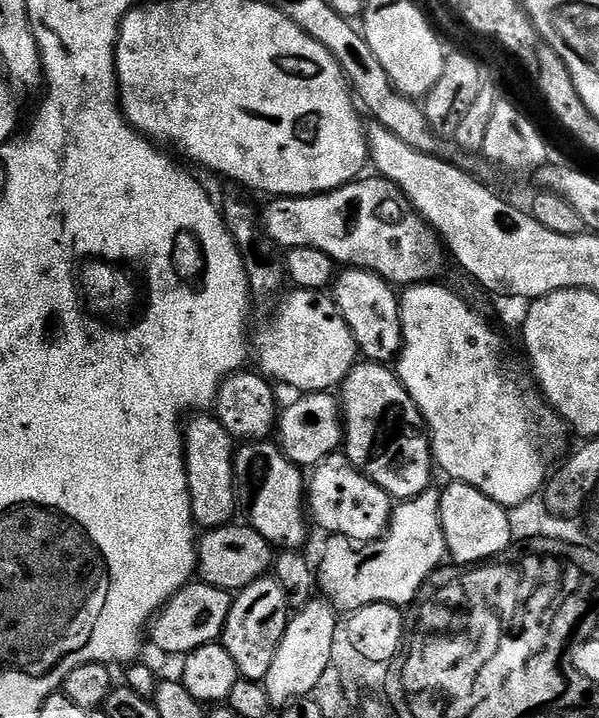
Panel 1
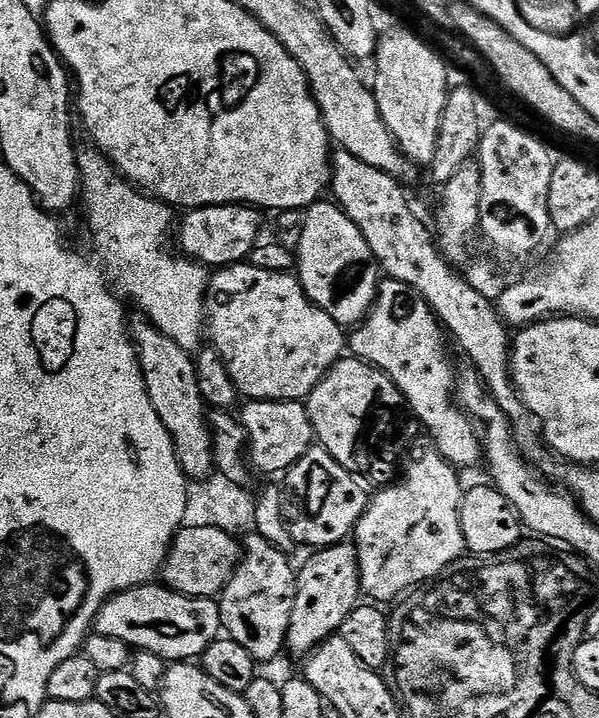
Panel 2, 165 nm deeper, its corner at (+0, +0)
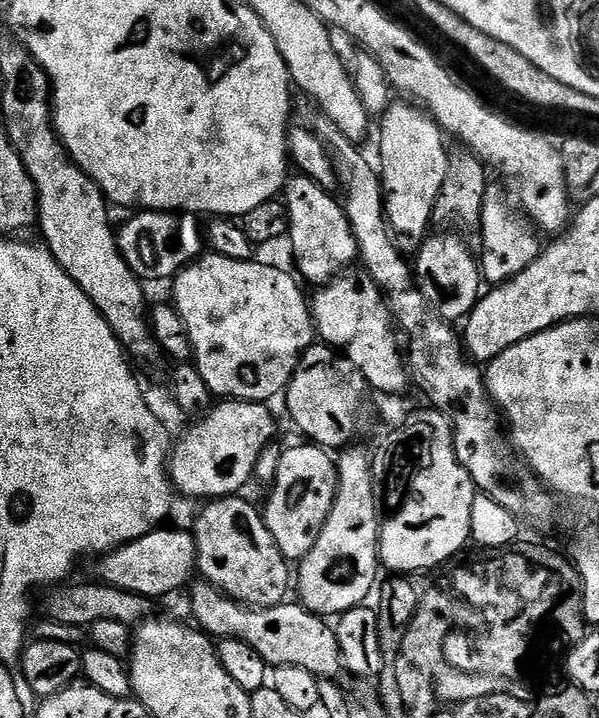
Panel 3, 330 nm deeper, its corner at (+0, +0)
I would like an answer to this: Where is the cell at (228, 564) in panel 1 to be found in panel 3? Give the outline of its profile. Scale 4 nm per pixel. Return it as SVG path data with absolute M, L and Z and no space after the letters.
M161 526L154 532L147 532L142 538L131 540L115 552L107 553L99 561L99 579L105 584L123 588L126 592L149 598L168 596L179 588L187 589L198 572L196 537L191 531L183 532L180 528L168 527Z

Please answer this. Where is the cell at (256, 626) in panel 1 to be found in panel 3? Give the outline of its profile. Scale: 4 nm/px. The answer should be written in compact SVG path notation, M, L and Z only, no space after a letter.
M239 495L213 499L196 520L196 562L207 583L249 608L273 608L289 599L289 561L278 550L270 530L264 525L259 507Z

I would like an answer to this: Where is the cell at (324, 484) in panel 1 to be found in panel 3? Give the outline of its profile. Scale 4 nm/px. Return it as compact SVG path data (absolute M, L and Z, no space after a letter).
M303 442L297 448L285 447L280 453L278 474L272 479L268 505L263 505L264 525L270 530L278 550L289 562L299 562L314 550L318 534L334 506L336 497L336 465L325 449Z

